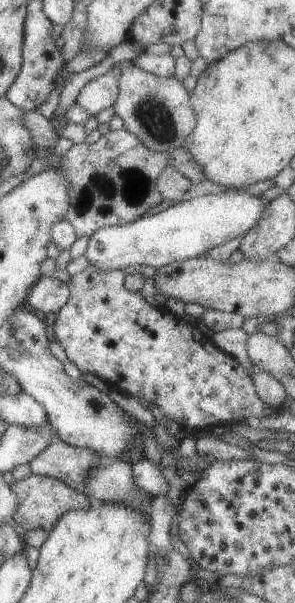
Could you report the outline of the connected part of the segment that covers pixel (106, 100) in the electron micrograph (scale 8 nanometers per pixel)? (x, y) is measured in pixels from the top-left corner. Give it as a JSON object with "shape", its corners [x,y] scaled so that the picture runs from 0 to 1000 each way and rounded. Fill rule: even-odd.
{"shape":[[[403,106],[366,116],[359,123],[302,134],[268,153],[261,171],[312,192],[383,176],[403,154],[400,124]]]}

